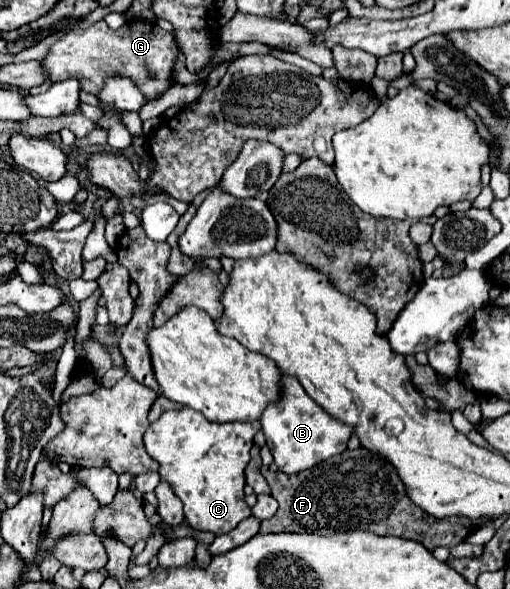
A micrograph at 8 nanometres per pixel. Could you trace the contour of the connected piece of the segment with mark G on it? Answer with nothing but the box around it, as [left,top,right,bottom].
[41,21,177,99]

